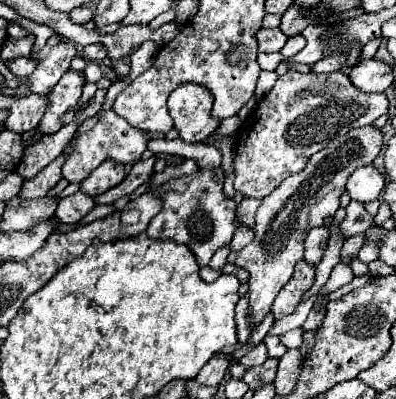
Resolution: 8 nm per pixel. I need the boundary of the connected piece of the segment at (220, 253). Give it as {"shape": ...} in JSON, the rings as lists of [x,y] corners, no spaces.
{"shape":[[[229,245],[219,249],[212,257],[209,266],[216,271],[220,271],[227,263],[227,258],[230,252],[231,251]]]}

